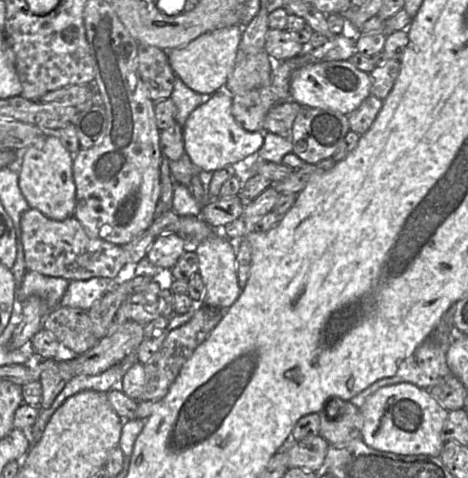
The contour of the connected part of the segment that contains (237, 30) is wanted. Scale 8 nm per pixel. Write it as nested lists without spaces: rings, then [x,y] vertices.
[[[233,25],[207,32],[189,44],[168,51],[169,64],[186,86],[202,95],[223,90],[233,72],[241,41],[242,26]]]

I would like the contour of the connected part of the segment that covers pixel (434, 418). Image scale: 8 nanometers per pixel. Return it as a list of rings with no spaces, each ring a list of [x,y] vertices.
[[[408,382],[384,386],[359,409],[364,419],[361,438],[369,447],[398,455],[440,457],[444,445],[442,430],[449,411],[427,389]]]

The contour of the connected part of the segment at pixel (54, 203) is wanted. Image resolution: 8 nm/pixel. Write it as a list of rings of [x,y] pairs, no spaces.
[[[48,134],[43,142],[24,151],[16,151],[16,159],[9,164],[9,168],[19,173],[19,188],[30,208],[39,210],[51,220],[63,221],[74,216],[76,185],[73,157],[55,134]]]

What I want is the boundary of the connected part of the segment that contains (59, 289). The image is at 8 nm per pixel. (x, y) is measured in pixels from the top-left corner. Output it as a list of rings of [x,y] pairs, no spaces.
[[[27,270],[18,289],[19,302],[30,296],[39,296],[48,307],[48,313],[60,306],[69,280]]]

